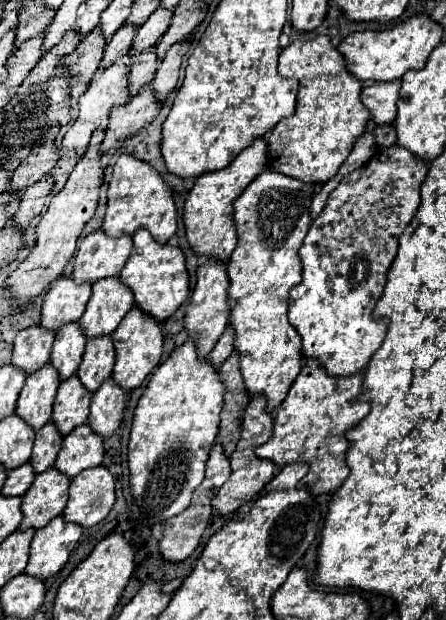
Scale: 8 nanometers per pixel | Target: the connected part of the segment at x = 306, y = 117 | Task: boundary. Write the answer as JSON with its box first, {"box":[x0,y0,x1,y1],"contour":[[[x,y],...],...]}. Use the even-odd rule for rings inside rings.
{"box":[269,35,369,183],"contour":[[[319,35],[313,41],[297,39],[289,47],[285,47],[279,55],[279,73],[285,79],[297,79],[299,91],[297,91],[297,109],[291,117],[281,121],[271,133],[269,133],[269,167],[273,171],[279,171],[287,177],[299,179],[303,183],[327,183],[341,167],[341,163],[351,153],[355,141],[365,133],[365,125],[369,121],[369,111],[361,105],[359,93],[361,83],[347,71],[345,59],[341,53],[331,45],[329,37]]]}

